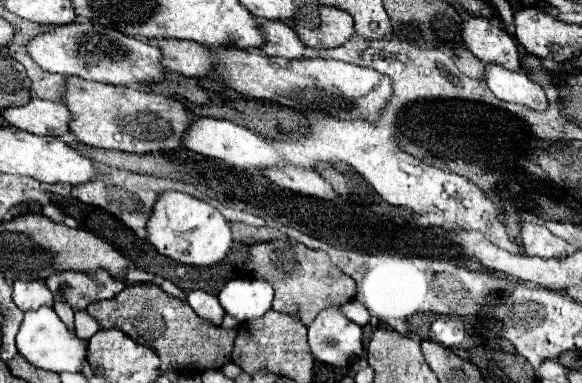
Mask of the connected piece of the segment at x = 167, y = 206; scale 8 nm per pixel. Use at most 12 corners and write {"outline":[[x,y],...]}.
{"outline":[[177,190],[157,196],[147,240],[193,266],[233,244],[217,208]]}

